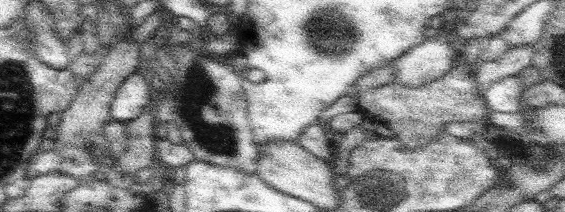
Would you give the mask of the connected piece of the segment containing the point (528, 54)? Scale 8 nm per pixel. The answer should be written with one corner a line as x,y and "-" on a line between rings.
524,44
510,48
496,60
481,62
475,68
475,77
481,92
504,78
518,76
525,68
532,65
534,54
534,46

